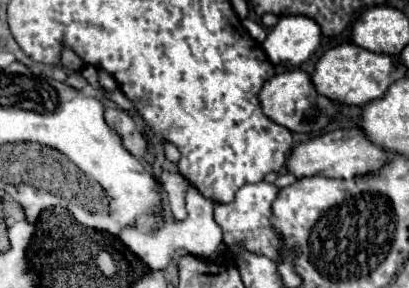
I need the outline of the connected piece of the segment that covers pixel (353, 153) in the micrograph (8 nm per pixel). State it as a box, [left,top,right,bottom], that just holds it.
[286,128,388,178]

